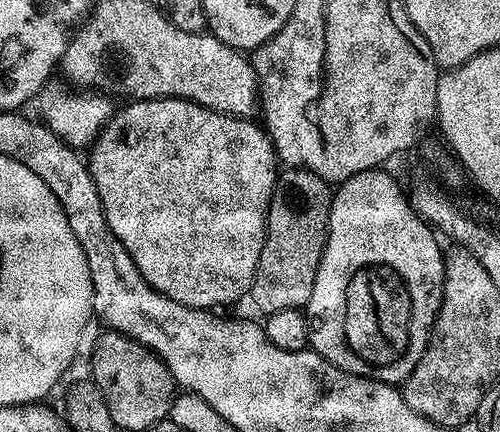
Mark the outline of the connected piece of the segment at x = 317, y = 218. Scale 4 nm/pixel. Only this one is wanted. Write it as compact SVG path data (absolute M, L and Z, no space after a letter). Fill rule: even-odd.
M299 168L279 171L268 205L268 230L264 233L262 252L250 291L250 299L261 310L261 315L307 307L328 239L333 193L333 187L314 172Z

